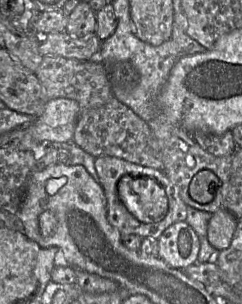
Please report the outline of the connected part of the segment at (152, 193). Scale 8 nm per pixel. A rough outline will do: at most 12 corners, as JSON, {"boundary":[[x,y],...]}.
{"boundary":[[123,175],[118,195],[142,223],[168,211],[164,187],[148,176]]}

